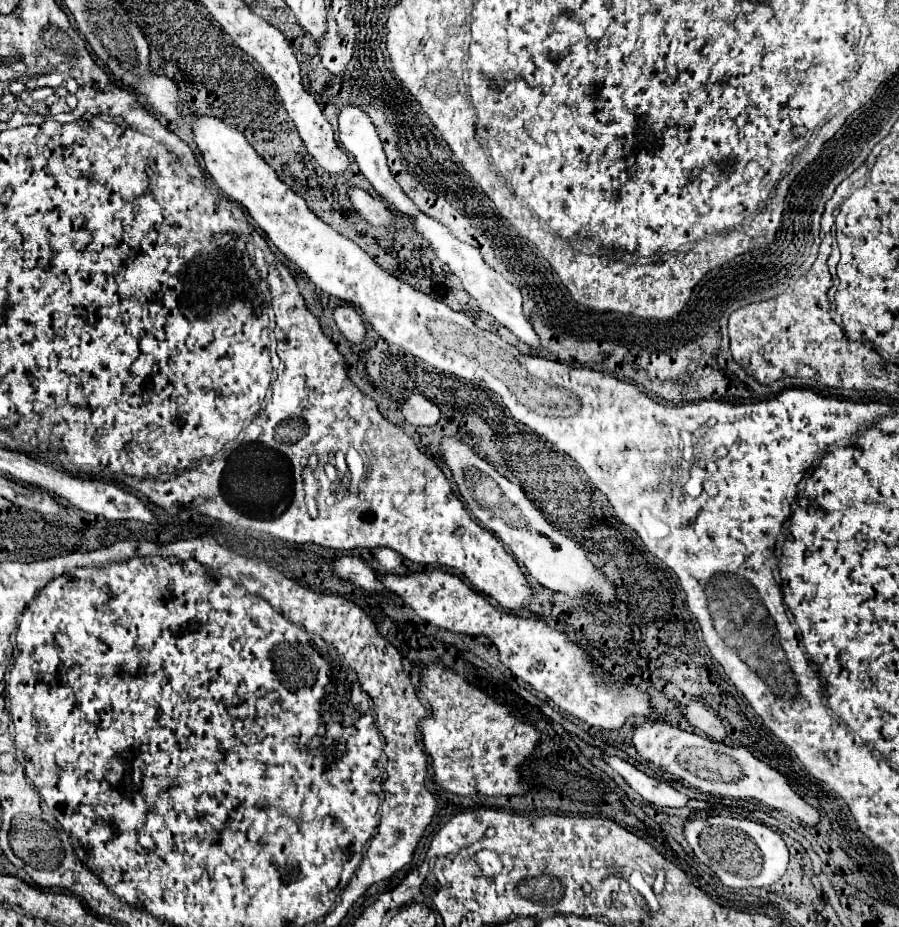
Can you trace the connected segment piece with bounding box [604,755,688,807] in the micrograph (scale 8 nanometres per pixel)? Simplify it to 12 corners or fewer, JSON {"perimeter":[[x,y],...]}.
{"perimeter":[[618,757],[604,761],[646,801],[684,807],[688,795],[648,777]]}

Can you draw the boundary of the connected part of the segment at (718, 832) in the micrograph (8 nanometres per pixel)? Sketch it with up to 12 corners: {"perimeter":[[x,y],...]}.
{"perimeter":[[748,818],[686,821],[696,857],[726,887],[768,887],[782,837]]}

